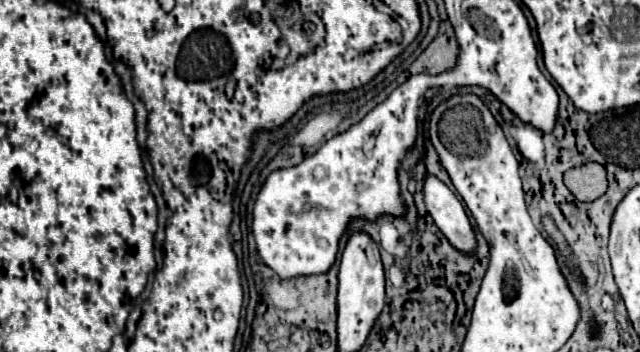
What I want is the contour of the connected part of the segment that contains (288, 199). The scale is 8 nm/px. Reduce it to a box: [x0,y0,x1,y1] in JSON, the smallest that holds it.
[253,76,419,280]

